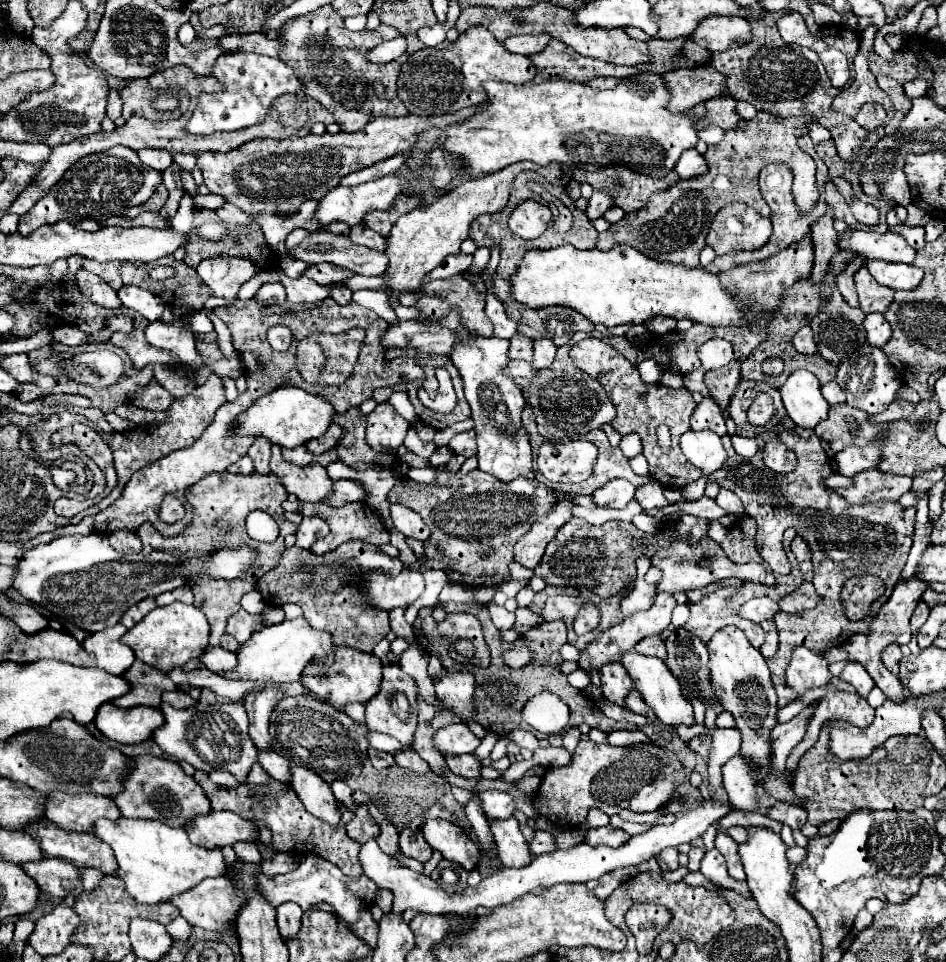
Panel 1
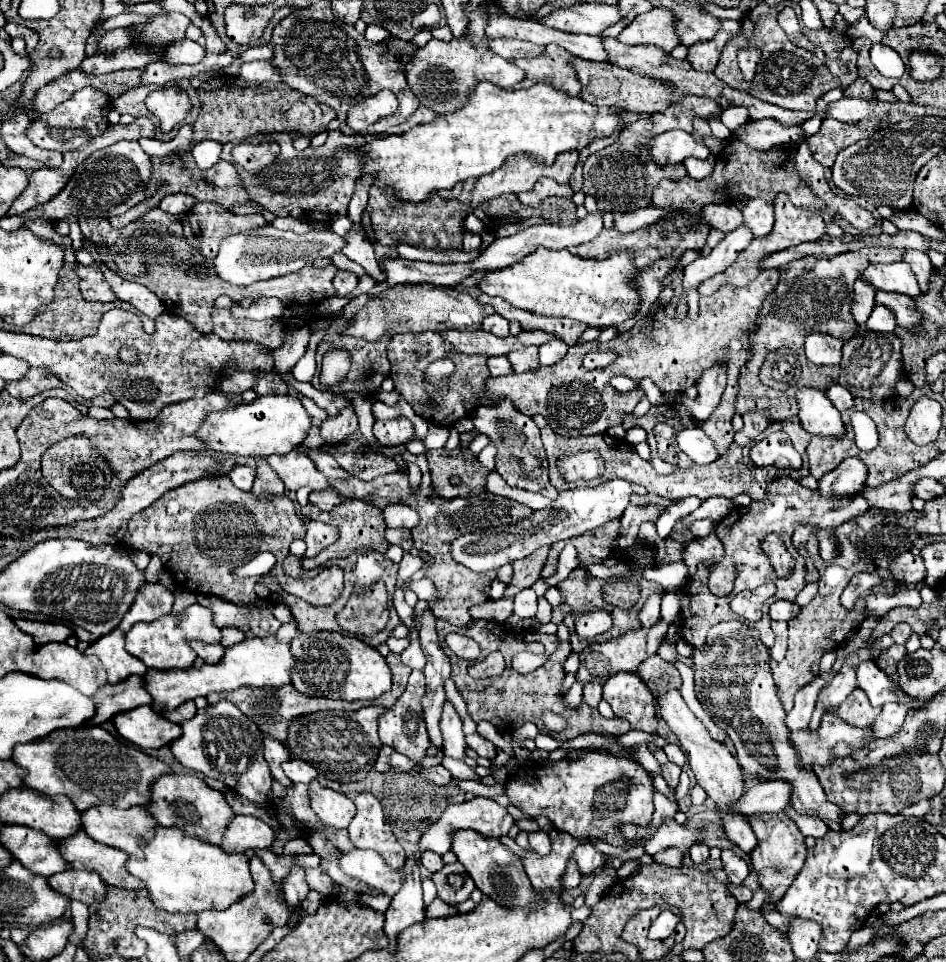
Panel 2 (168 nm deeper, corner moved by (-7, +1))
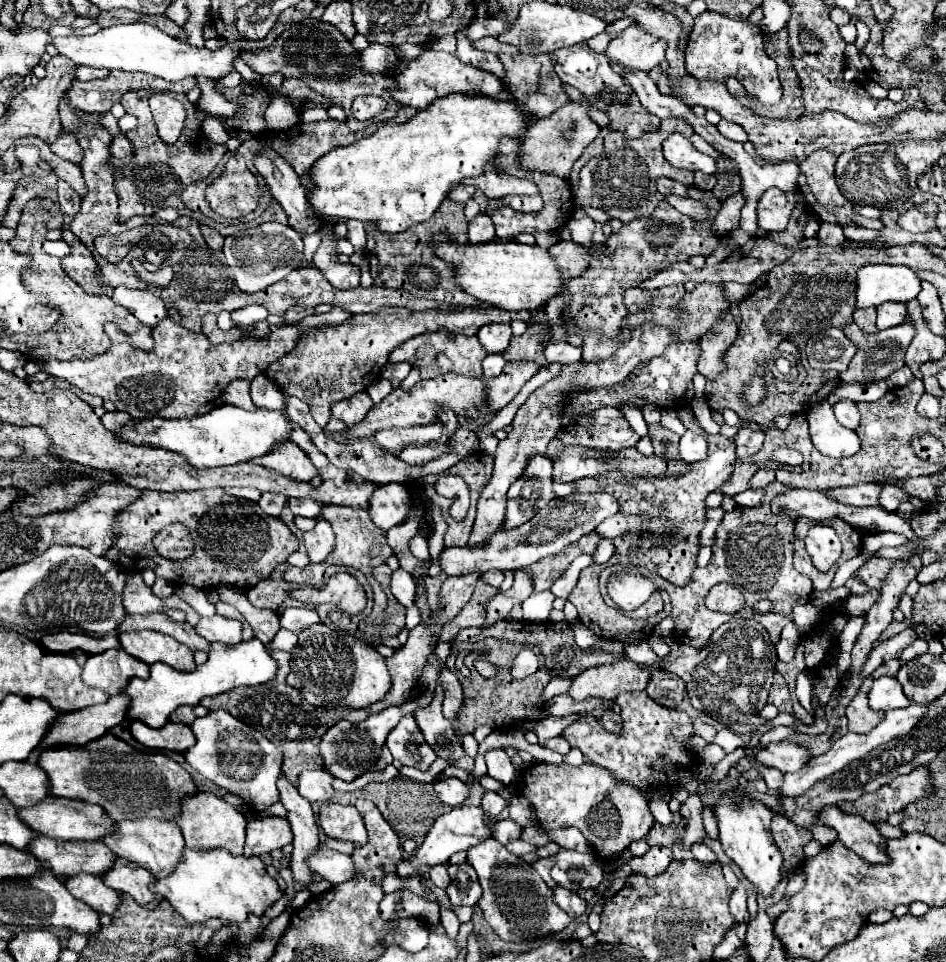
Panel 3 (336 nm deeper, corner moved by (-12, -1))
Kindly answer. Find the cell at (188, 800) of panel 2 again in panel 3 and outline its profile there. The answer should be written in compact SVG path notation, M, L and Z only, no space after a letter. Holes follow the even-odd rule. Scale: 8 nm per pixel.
M198 792L192 798L184 798L182 812L176 818L176 822L180 824L180 830L186 840L186 848L190 848L190 850L226 848L236 856L242 854L246 818L234 806L230 806L226 800L222 800L210 792Z

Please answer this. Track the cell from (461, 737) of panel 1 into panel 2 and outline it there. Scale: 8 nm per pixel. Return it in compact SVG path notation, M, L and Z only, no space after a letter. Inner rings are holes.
M477 732L465 736L465 742L467 742L467 746L469 746L471 750L475 750L475 752L477 752L479 756L483 756L483 758L495 758L495 754L497 754L495 746L493 746L489 740L485 740L483 736L479 736Z

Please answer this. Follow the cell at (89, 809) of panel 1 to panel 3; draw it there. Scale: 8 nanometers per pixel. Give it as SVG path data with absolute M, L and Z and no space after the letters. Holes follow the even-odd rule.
M142 818L142 820L122 820L116 826L116 832L102 838L102 842L120 858L130 860L134 864L140 864L148 872L152 872L156 878L166 878L170 876L176 866L182 860L184 852L184 836L178 828L178 824L172 820L152 820L152 818Z

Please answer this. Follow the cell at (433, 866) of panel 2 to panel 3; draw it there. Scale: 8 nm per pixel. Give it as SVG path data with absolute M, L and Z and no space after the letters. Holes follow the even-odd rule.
M440 864L440 866L434 866L432 870L430 870L430 880L438 886L438 888L448 888L448 884L450 884L450 876L448 876L448 872L446 872L446 866L444 864Z

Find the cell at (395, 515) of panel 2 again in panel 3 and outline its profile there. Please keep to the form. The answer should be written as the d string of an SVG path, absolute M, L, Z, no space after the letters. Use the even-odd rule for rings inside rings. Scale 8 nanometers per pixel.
M378 484L372 498L368 500L368 516L374 526L390 530L402 524L408 510L408 488L406 484Z

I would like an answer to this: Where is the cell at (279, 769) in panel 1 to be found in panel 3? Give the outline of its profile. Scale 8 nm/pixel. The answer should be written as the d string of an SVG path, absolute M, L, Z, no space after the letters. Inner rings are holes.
M306 770L298 778L298 792L310 802L330 802L334 798L334 776L326 770Z

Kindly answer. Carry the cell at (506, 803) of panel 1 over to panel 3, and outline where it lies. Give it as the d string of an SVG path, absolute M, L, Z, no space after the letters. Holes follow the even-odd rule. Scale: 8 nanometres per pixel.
M458 806L458 808L452 808L448 814L440 816L440 818L434 822L434 826L432 826L430 834L426 836L424 844L416 850L414 858L400 862L400 868L398 868L400 876L406 880L406 878L410 878L412 872L420 872L424 866L448 864L448 860L450 860L450 856L452 856L454 852L468 850L468 848L472 848L474 844L484 842L484 840L490 836L490 830L492 830L492 826L484 826L484 816L486 816L486 812L484 812L480 806L478 806L478 808L476 808L476 806Z

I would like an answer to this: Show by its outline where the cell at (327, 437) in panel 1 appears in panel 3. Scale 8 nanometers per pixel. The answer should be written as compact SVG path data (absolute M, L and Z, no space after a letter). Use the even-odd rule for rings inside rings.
M358 392L354 396L350 396L348 400L340 400L332 404L332 416L340 418L346 422L346 426L350 424L358 424L360 420L364 420L364 416L368 414L368 410L374 406L372 398L368 396L368 392Z

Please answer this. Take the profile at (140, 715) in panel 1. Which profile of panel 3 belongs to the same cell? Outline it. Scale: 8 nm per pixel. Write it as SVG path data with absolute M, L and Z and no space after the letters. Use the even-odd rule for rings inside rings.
M136 720L130 724L130 732L140 744L144 744L148 748L172 750L172 752L180 752L180 754L184 754L188 748L192 748L196 744L196 736L194 736L192 728L186 724L168 722L166 726L154 730Z

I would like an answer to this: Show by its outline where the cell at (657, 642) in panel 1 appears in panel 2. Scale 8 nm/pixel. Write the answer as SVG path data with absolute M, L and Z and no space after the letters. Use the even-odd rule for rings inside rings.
M653 654L649 656L641 666L639 666L639 678L643 678L647 684L659 684L659 682L667 682L667 686L671 688L679 688L681 686L681 678L679 678L679 672L677 668L663 660L659 654ZM657 678L667 678L667 680L657 680Z

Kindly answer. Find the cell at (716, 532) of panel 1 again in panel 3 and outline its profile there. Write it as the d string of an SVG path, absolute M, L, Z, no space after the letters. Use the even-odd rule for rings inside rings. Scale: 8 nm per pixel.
M618 512L616 516L612 516L612 518L606 518L600 526L596 526L596 534L598 536L602 536L602 538L618 538L618 536L622 536L626 530L630 530L630 528L634 528L634 526L638 526L640 524L640 516L636 516L636 518L632 518L632 516L624 516L622 512Z

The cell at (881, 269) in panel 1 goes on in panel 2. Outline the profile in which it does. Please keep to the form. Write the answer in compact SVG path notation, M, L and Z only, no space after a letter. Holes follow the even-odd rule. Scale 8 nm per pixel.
M893 262L893 264L871 264L863 272L863 278L869 280L875 288L887 292L899 292L907 296L919 296L919 282L911 272L907 262Z

